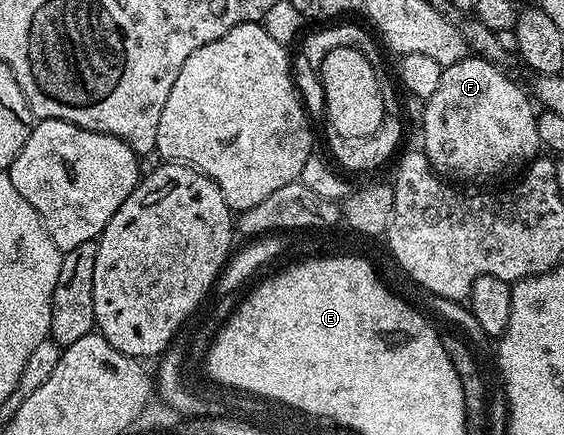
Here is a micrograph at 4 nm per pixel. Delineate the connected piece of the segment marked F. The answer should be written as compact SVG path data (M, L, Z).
M467 57L456 65L442 68L440 85L436 93L425 100L425 111L420 122L421 150L426 152L430 166L439 176L462 185L482 183L485 179L498 179L501 175L508 174L513 167L525 168L539 158L542 142L540 133L536 133L538 117L535 104L531 96L525 90L522 92L509 77L511 76L505 70L477 57Z

